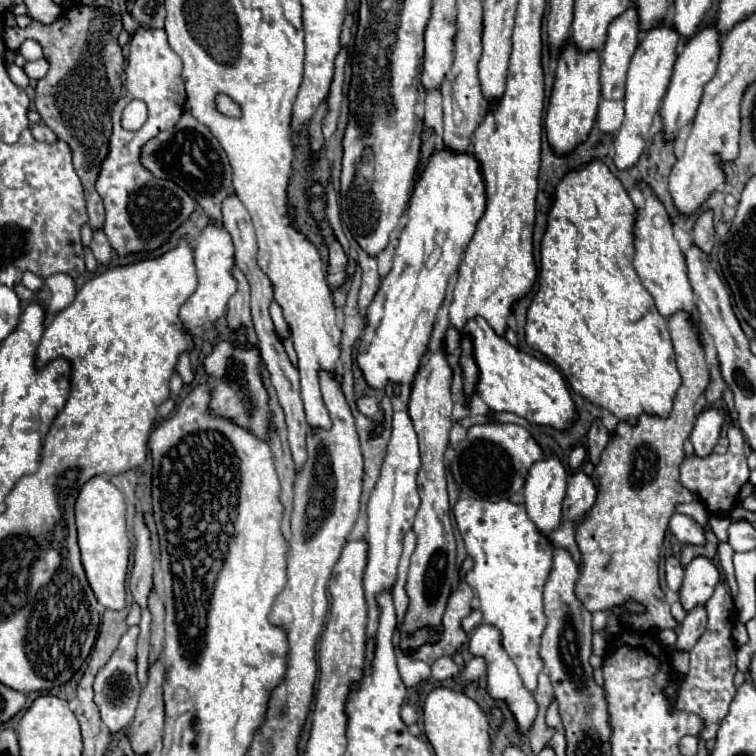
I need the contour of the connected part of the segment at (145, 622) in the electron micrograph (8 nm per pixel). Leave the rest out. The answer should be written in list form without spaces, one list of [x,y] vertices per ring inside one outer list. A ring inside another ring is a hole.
[[[142,611],[140,635],[138,635],[138,683],[146,685],[148,679],[148,645],[150,645],[150,613]]]

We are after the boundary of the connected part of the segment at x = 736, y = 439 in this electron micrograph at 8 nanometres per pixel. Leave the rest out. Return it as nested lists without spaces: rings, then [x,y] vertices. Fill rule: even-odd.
[[[730,427],[728,439],[730,439],[730,447],[724,455],[718,455],[718,453],[710,453],[706,457],[692,455],[692,457],[686,457],[684,463],[680,465],[680,483],[686,489],[698,493],[706,509],[720,517],[726,517],[728,511],[736,505],[738,487],[742,487],[742,483],[746,483],[750,477],[750,469],[746,465],[746,445],[744,445],[742,431],[738,431],[738,427]]]

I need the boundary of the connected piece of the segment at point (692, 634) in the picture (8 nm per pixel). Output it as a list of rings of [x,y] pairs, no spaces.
[[[698,605],[692,611],[686,613],[686,619],[680,627],[680,635],[676,641],[676,649],[684,649],[690,651],[690,647],[694,647],[694,643],[700,639],[700,635],[706,631],[706,607]]]

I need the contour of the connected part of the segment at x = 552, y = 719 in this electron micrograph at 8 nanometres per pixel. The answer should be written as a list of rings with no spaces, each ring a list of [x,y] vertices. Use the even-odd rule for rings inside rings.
[[[552,701],[550,707],[548,707],[548,711],[546,711],[546,725],[550,729],[558,729],[560,723],[562,721],[560,721],[560,715],[558,715],[558,701]]]

